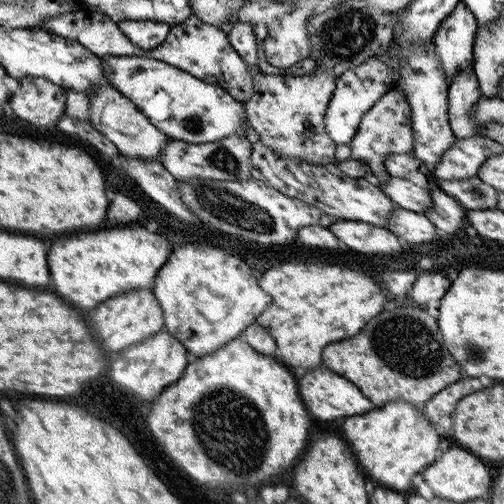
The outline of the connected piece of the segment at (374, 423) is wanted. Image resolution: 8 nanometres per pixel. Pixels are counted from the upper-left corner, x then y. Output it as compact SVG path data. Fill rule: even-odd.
M399 399L387 401L385 406L375 406L375 410L367 414L345 418L343 438L351 446L363 472L377 484L397 492L409 488L411 476L421 473L440 453L437 452L439 434L431 422L417 412L417 406Z

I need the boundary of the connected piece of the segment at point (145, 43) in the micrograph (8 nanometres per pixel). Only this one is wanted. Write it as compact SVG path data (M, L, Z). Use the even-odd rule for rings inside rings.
M120 20L119 30L139 48L149 50L168 36L169 25L153 21Z

